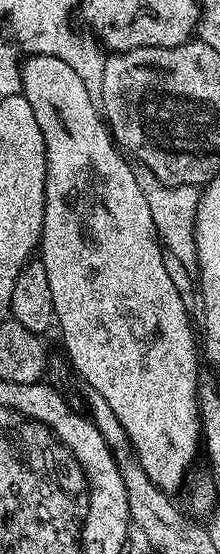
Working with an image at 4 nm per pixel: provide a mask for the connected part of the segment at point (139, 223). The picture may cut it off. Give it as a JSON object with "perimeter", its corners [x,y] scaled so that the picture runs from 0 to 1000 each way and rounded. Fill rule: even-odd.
{"perimeter":[[[155,97],[118,103],[123,110],[100,110],[95,128],[86,134],[86,148],[95,153],[95,170],[132,184],[132,191],[150,191],[150,213],[168,213],[168,227],[186,227],[186,242],[205,249],[205,278],[214,280],[214,319],[205,321],[205,386],[195,388],[195,430],[177,437],[168,449],[173,460],[205,480],[205,496],[223,502],[223,525],[241,529],[241,552],[250,554],[250,578],[259,579],[259,592],[286,597],[286,626],[282,634],[295,637],[305,650],[332,666],[336,677],[364,688],[405,691],[427,702],[445,706],[495,726],[500,738],[532,751],[532,762],[550,762],[550,769],[568,776],[568,783],[586,783],[586,798],[605,805],[614,823],[641,834],[641,848],[659,848],[659,856],[677,856],[686,868],[709,874],[741,888],[764,892],[795,892],[795,886],[827,877],[832,872],[855,872],[850,850],[868,845],[868,836],[886,830],[886,821],[909,821],[914,816],[914,767],[905,762],[905,666],[914,662],[914,635],[895,626],[895,599],[868,594],[868,578],[850,572],[850,549],[832,543],[832,534],[814,529],[814,520],[795,514],[795,505],[777,500],[777,491],[759,486],[764,471],[750,468],[750,449],[723,439],[723,424],[705,419],[695,408],[695,386],[677,386],[677,365],[659,365],[659,350],[641,350],[641,336],[623,336],[623,321],[614,319],[614,303],[586,294],[582,283],[532,265],[518,253],[505,249],[505,233],[486,229],[473,211],[459,208],[455,190],[441,186],[436,175],[405,170],[405,162],[386,155],[386,148],[368,148],[368,139],[350,135],[350,126],[332,126],[332,119],[314,119],[314,112],[277,112],[277,105],[255,101],[168,101]]]}

